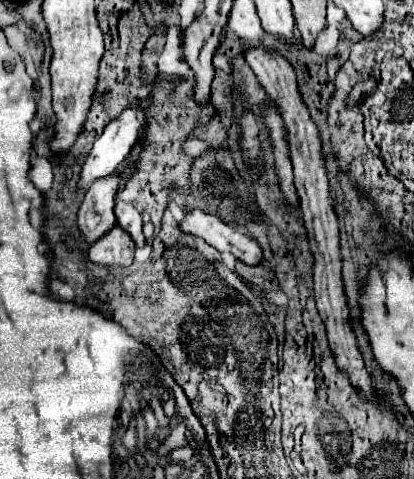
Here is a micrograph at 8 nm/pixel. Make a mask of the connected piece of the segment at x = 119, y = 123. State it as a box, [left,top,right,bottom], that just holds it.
[79,109,141,191]

